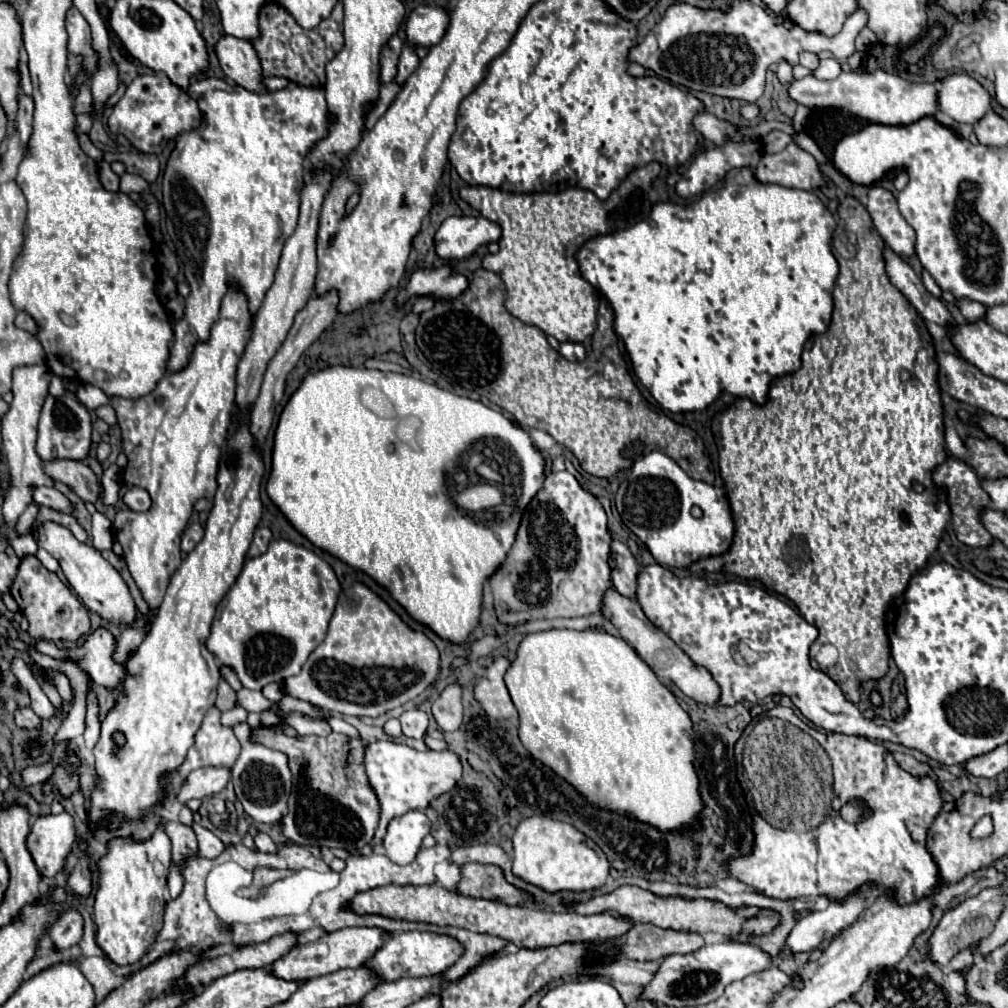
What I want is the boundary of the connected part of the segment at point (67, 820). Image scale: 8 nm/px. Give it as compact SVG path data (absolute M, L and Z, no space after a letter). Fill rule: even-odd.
M67 812L39 816L33 822L25 844L41 876L57 876L77 844L73 816Z

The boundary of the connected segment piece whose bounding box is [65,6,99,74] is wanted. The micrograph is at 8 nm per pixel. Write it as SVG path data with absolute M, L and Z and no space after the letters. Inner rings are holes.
M71 6L67 10L65 30L67 30L67 36L69 36L69 52L81 54L85 58L83 60L85 72L89 72L89 74L95 72L99 58L97 58L95 50L91 48L91 30L89 30L87 20L81 16L81 12L75 6Z

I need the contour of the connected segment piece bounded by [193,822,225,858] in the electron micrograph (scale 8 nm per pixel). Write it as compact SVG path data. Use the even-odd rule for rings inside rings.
M199 822L193 824L193 830L195 830L197 842L199 842L197 856L201 856L201 858L217 858L223 852L223 848L225 848L223 842L211 830L203 828Z

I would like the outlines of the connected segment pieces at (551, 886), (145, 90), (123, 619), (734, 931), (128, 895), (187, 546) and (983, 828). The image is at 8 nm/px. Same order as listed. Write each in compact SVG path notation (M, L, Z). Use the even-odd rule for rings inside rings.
M529 816L519 822L513 834L513 874L541 886L547 892L591 890L605 884L609 876L607 856L597 852L583 832L567 822L549 816Z
M145 74L145 76L137 76L125 90L123 98L115 104L111 116L109 116L109 130L113 134L123 134L139 152L151 152L151 154L159 154L163 150L163 144L173 140L177 134L185 132L185 130L193 130L201 124L201 112L197 110L197 102L193 98L189 98L185 94L185 90L181 90L177 84L173 84L165 74Z
M39 522L33 526L33 536L41 548L45 548L53 558L57 558L65 578L69 580L71 588L77 592L81 602L97 612L107 622L115 622L117 628L127 628L137 618L135 602L129 594L127 584L123 582L121 574L101 556L99 550L95 550L91 544L79 542L65 526L57 522Z
M619 886L611 894L593 896L587 902L571 904L571 908L577 914L599 914L599 912L619 912L627 918L633 918L633 922L651 922L659 928L671 928L671 930L685 930L701 934L705 944L719 944L728 940L737 940L739 936L763 936L769 934L779 922L781 916L773 910L761 910L755 906L741 906L741 908L729 908L723 902L707 900L707 898L683 898L683 896L657 896L649 890L643 890L639 886Z
M159 822L157 830L143 842L133 838L111 838L105 846L107 852L97 860L99 884L93 908L97 944L109 954L109 958L113 958L113 962L125 966L137 962L163 928L171 840L165 834L165 824Z
M193 522L187 526L187 530L181 536L181 550L191 552L203 538L203 526L199 522Z
M983 816L983 818L971 828L971 832L969 832L969 836L975 838L975 840L983 840L983 838L987 838L987 836L991 836L991 834L993 834L993 820L991 820L991 816Z

